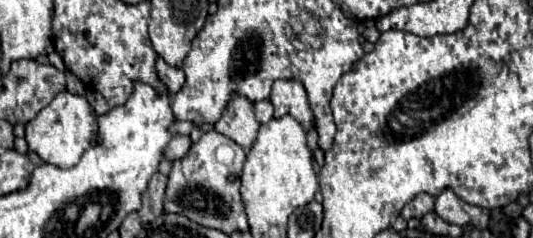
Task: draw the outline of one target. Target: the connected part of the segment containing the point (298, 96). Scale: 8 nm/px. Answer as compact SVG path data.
M275 81L269 101L275 107L275 117L293 115L305 129L313 123L313 111L307 101L305 87L299 81Z

